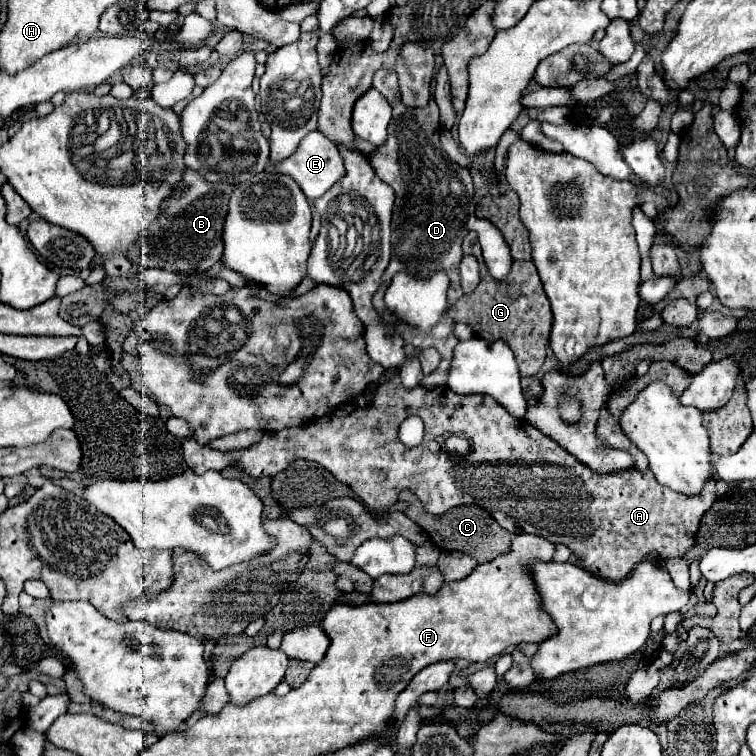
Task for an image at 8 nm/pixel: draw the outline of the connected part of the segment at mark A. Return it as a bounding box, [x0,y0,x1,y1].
[225,377,717,581]

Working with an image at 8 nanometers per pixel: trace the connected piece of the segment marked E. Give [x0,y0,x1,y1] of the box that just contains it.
[275,131,345,199]

